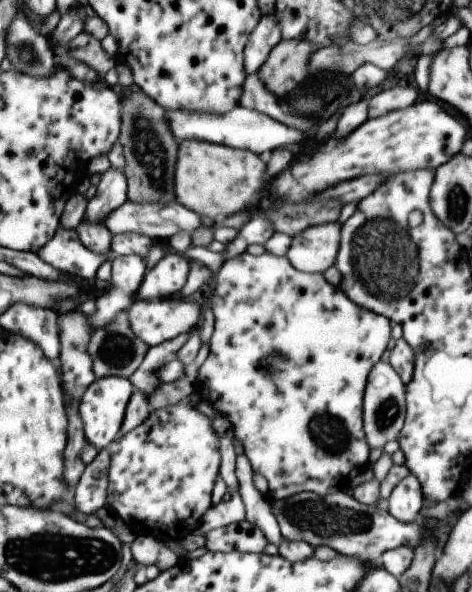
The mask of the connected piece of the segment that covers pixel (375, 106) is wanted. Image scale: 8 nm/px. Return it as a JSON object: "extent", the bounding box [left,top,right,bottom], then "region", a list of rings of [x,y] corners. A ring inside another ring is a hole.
{"extent":[368,85,420,118],"region":[[[394,85],[376,92],[374,96],[368,98],[370,110],[368,118],[383,117],[400,109],[408,109],[418,102],[418,98],[420,94],[414,86]]]}

